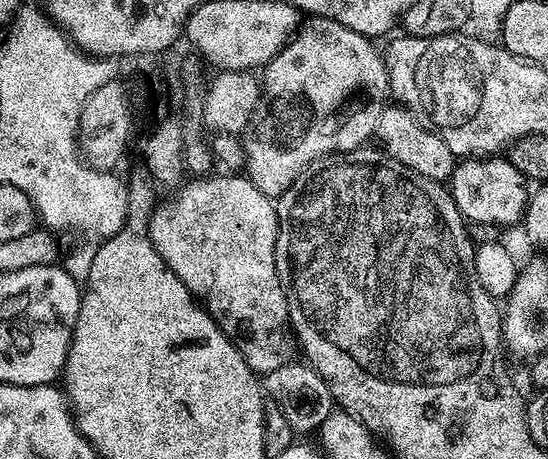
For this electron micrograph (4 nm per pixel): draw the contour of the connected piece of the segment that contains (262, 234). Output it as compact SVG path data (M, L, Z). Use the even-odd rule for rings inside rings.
M211 175L204 179L191 179L187 186L180 193L172 205L162 205L152 212L149 218L149 236L157 255L165 259L165 263L185 283L185 287L190 291L191 296L198 299L203 308L207 310L208 315L219 324L219 329L228 339L235 344L237 351L249 363L249 367L257 375L265 375L269 371L277 371L277 367L285 367L289 363L287 357L287 337L289 341L289 318L287 315L287 296L279 282L277 267L275 266L275 244L277 243L277 231L279 230L279 220L275 210L275 201L267 197L251 182L251 178L246 175L223 175L227 177L217 177Z

